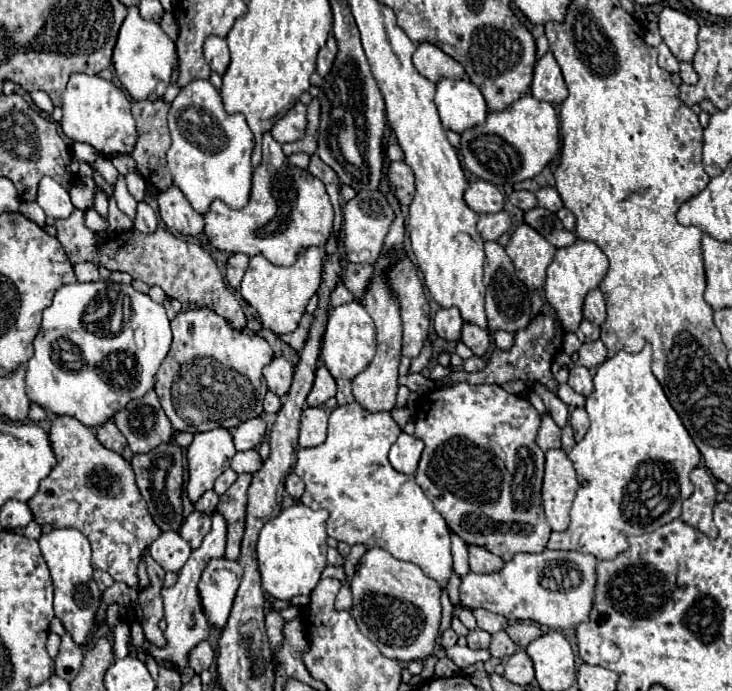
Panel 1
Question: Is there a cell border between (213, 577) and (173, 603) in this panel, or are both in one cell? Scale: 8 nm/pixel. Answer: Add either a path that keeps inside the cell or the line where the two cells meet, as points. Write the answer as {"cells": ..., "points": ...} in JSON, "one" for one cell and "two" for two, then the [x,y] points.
{"cells":"two","points":[[215,629],[204,611],[202,598],[200,597],[199,582],[208,563],[212,559],[221,559],[225,556]]}

